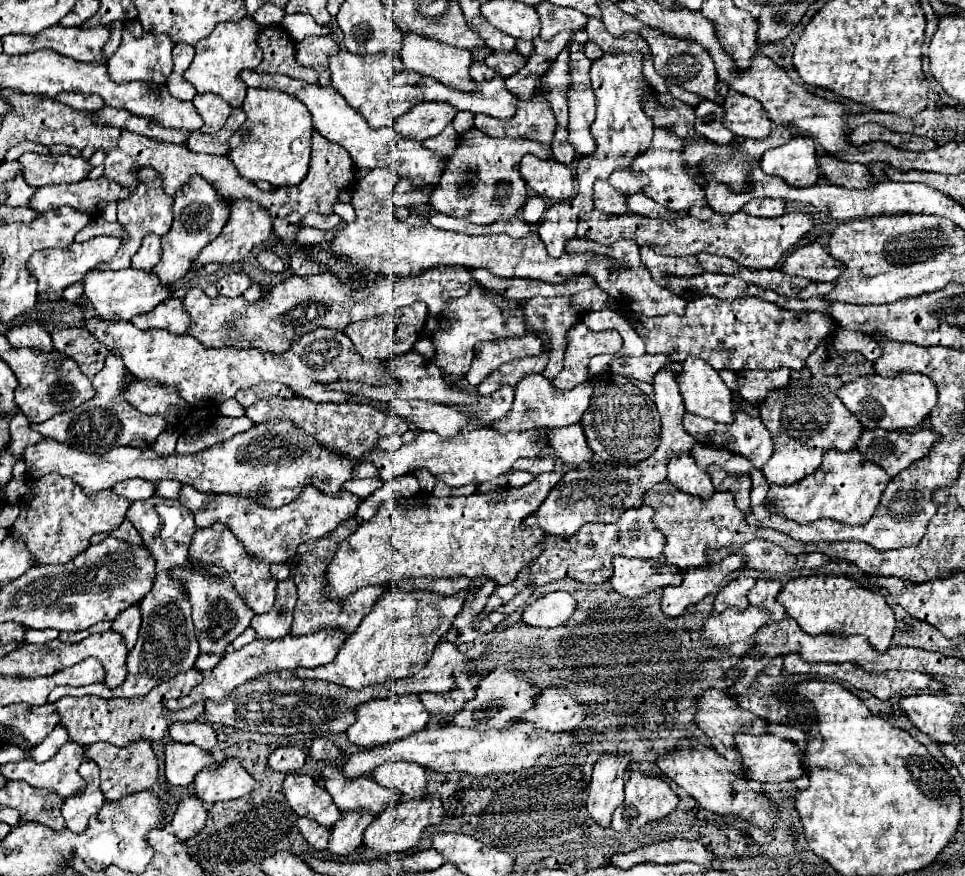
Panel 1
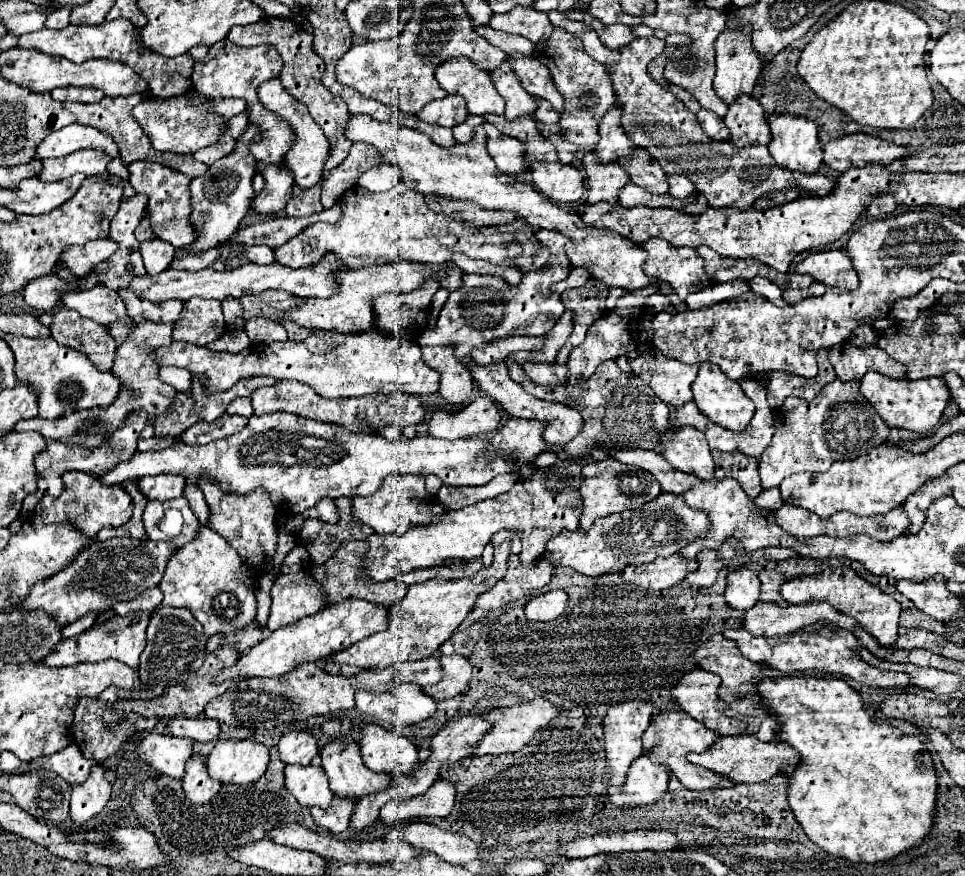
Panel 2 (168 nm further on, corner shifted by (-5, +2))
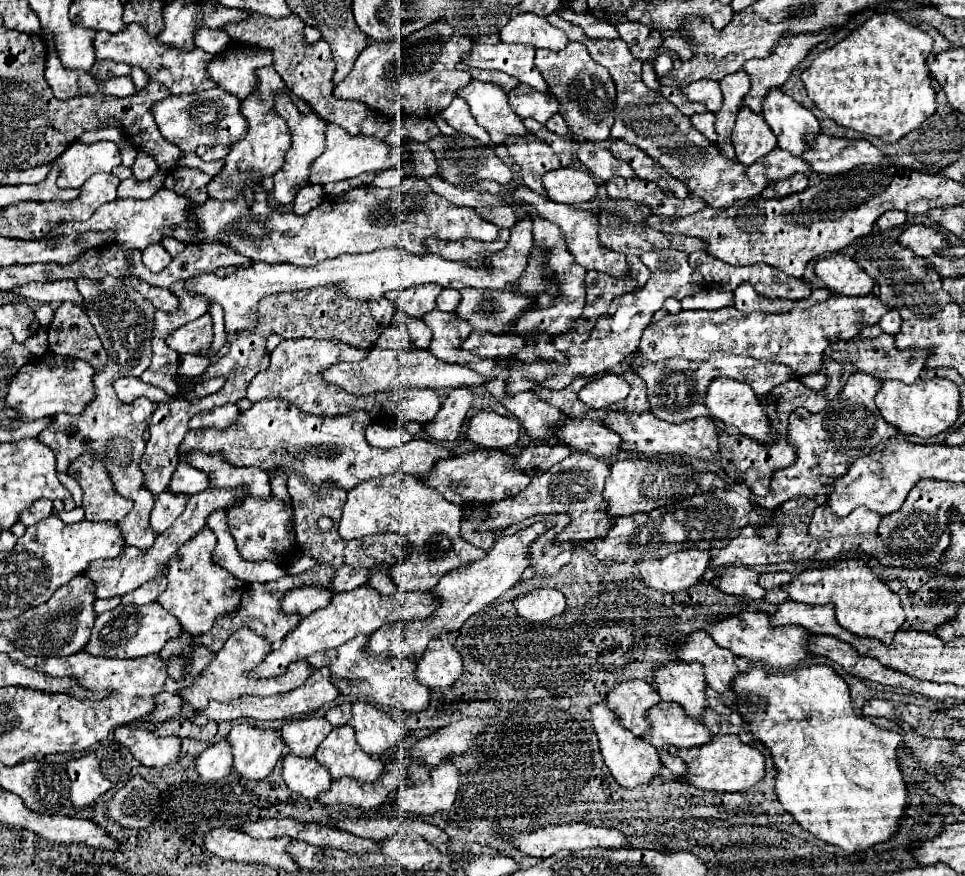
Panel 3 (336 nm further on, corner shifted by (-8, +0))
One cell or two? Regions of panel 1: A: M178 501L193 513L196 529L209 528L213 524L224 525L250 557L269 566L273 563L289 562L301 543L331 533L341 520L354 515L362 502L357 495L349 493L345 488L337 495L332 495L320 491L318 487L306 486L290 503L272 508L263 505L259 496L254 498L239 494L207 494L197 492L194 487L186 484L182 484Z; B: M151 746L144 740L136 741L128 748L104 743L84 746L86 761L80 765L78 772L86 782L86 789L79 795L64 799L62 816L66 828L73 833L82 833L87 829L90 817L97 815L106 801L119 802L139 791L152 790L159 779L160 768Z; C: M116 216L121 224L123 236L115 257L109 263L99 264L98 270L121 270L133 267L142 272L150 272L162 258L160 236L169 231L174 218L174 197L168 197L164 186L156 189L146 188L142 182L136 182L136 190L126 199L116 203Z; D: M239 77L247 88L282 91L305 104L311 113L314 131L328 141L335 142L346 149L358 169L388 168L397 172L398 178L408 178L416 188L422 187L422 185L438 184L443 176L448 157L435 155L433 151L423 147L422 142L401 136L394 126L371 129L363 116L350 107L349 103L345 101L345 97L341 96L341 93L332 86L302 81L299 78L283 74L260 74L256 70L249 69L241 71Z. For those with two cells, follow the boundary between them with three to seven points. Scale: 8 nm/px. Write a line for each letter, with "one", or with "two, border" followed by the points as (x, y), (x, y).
A: one
B: two, border (86, 760), (90, 759), (97, 765), (99, 770), (99, 786), (106, 800)
C: two, border (159, 236), (155, 232), (149, 232), (142, 239), (137, 250), (130, 258), (130, 265)
D: one

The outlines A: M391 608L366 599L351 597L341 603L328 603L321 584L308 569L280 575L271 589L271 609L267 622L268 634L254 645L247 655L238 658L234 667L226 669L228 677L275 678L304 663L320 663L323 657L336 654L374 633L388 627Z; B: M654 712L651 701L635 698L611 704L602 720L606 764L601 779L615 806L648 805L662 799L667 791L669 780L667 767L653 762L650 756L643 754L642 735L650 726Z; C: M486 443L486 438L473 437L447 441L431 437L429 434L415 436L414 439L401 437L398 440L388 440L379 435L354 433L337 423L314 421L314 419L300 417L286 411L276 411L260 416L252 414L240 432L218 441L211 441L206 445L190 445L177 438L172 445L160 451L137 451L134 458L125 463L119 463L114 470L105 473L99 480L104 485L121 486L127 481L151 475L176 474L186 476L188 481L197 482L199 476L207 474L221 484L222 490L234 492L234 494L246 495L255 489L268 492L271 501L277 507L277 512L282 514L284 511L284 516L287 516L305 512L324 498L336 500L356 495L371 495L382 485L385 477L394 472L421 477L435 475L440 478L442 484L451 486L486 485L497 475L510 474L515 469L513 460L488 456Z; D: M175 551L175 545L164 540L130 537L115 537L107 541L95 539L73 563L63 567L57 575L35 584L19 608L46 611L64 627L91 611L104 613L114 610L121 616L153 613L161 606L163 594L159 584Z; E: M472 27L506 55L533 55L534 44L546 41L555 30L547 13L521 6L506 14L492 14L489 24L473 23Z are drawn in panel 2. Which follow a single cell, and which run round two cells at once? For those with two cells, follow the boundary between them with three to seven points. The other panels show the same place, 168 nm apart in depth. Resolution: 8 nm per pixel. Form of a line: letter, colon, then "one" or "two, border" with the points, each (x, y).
A: two, border (329, 604), (312, 614), (307, 614), (298, 621), (282, 625), (276, 630), (268, 632)
B: two, border (642, 754), (629, 765), (620, 784), (611, 784), (607, 788)
C: one
D: two, border (158, 586), (154, 585), (146, 588), (132, 598), (118, 600), (111, 607), (112, 609)
E: two, border (489, 23), (496, 31), (515, 33), (534, 43)

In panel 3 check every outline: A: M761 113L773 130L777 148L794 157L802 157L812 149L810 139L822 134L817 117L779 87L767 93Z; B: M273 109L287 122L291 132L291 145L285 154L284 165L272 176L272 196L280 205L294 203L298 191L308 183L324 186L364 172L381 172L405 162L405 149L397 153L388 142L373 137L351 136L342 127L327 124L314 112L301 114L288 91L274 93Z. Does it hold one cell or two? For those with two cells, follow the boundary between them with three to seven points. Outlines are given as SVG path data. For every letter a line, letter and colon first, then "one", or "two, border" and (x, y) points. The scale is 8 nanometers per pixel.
A: one
B: two, border (327, 124), (323, 134), (323, 149), (309, 165), (308, 180), (310, 182)

